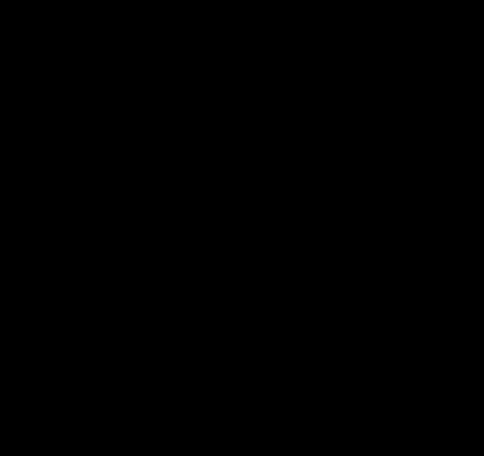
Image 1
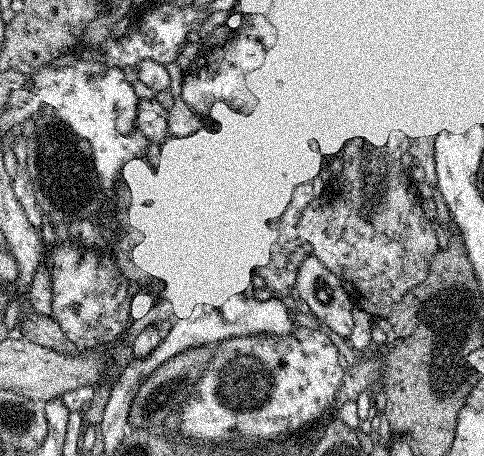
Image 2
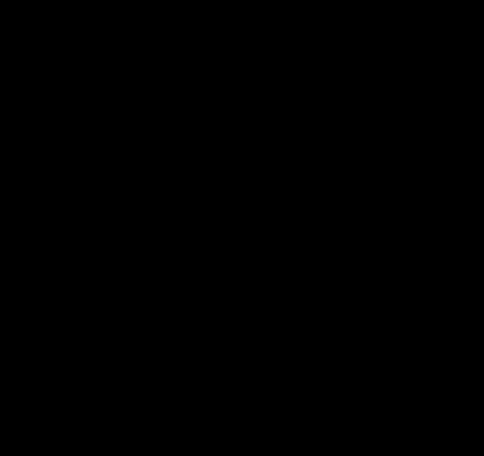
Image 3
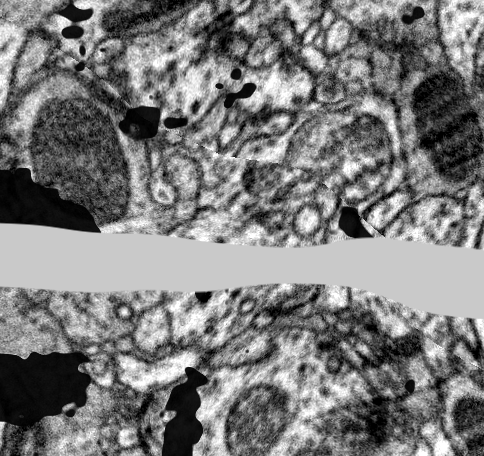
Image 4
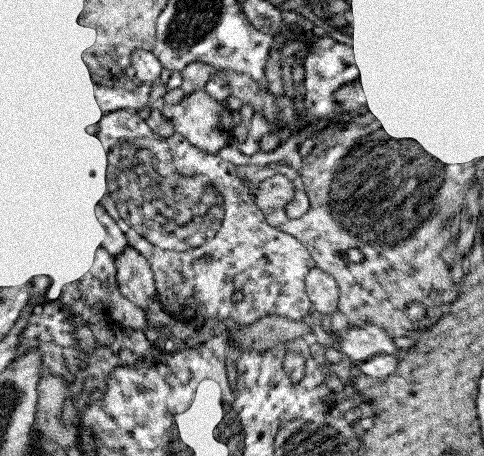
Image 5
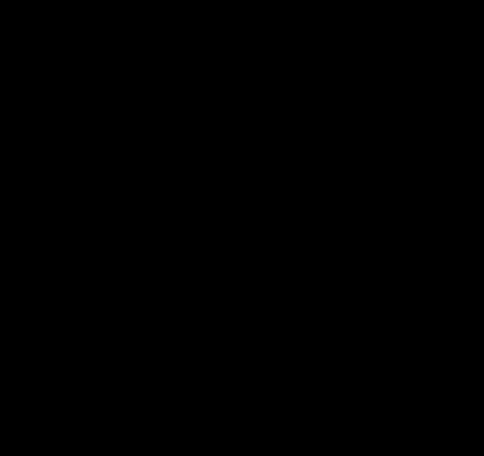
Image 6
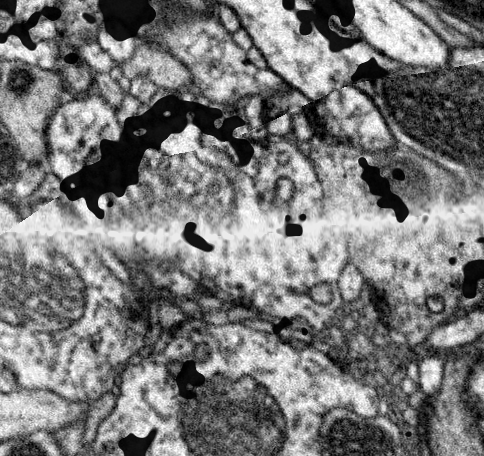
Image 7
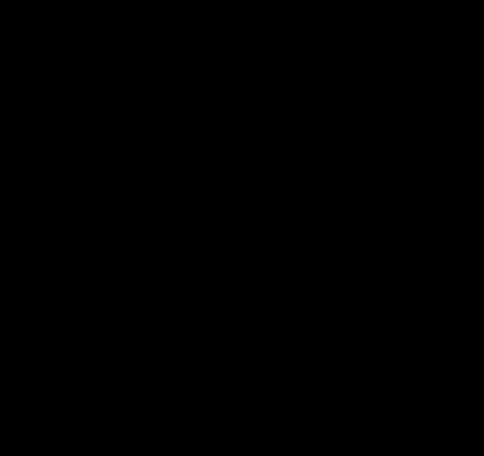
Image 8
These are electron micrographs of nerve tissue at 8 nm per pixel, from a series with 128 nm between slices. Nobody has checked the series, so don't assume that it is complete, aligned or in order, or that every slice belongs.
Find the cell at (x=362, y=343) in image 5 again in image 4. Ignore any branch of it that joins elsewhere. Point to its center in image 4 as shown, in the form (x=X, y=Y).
(x=132, y=373)

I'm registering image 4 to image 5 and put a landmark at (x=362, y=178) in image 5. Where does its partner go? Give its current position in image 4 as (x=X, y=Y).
(x=100, y=166)

